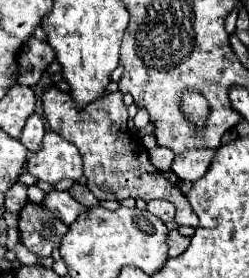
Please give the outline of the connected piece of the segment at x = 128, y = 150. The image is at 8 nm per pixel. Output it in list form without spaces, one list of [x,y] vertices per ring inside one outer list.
[[[49,87],[43,95],[43,111],[45,117],[55,133],[59,133],[63,139],[73,143],[81,157],[87,177],[87,189],[99,199],[113,199],[123,201],[127,197],[133,199],[165,199],[171,201],[177,209],[175,223],[177,225],[191,225],[197,227],[199,219],[195,211],[191,209],[187,197],[181,193],[181,189],[163,177],[159,169],[155,169],[149,151],[141,143],[141,137],[135,133],[129,133],[127,129],[127,107],[123,103],[123,93],[115,91],[109,93],[85,107],[85,111],[75,109],[75,103],[69,93],[59,91],[57,87]]]

